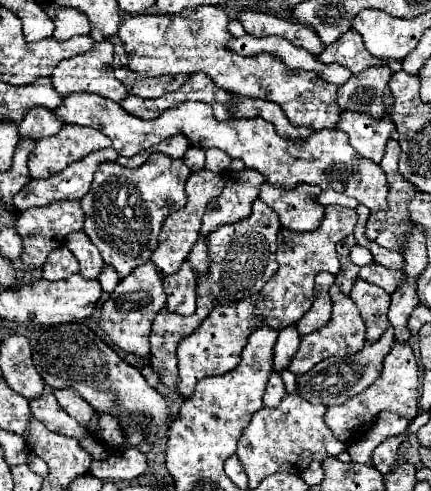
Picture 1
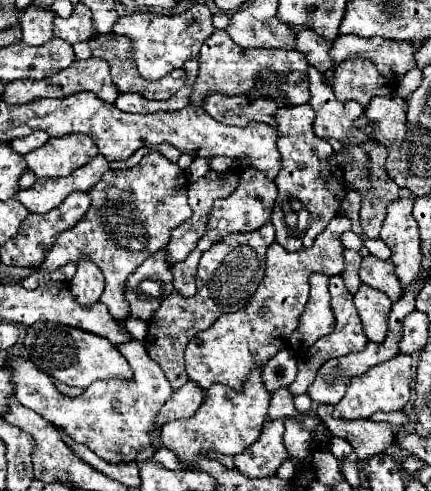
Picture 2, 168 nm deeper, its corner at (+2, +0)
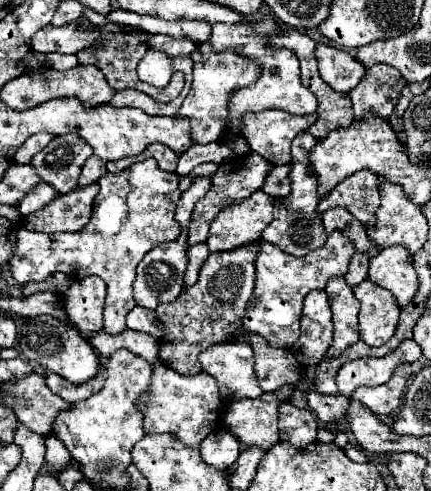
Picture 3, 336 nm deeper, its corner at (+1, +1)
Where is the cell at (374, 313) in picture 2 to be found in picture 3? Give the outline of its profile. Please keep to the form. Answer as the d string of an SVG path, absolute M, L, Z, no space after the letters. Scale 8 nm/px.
M363 280L353 288L355 298L361 302L359 312L359 336L369 346L381 346L387 342L399 322L399 306L391 292L377 286L371 280Z

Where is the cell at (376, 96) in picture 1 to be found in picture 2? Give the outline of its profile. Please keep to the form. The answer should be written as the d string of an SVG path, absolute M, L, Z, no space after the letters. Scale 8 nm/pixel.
M348 59L338 65L332 89L338 101L358 101L366 107L372 97L390 93L392 85L378 73L374 63L366 59Z

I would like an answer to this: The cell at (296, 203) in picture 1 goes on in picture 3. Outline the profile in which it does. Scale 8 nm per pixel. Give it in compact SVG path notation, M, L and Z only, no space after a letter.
M301 132L291 148L293 160L291 160L291 196L285 198L283 202L277 202L277 214L275 220L263 230L263 240L279 246L283 252L291 256L305 256L311 250L317 250L325 244L327 234L323 228L323 222L317 216L317 204L319 204L319 194L317 194L317 178L315 174L309 172L309 152L317 144L317 140L309 132Z

